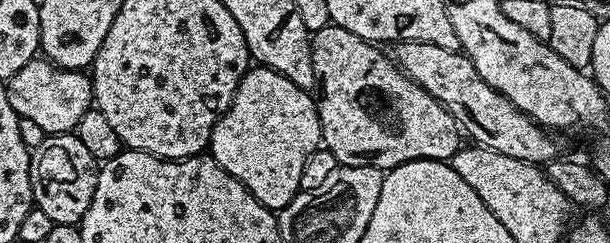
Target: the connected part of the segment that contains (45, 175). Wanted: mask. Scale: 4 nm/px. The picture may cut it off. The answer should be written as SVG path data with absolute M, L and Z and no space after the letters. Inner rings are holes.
M48 134L32 157L32 199L53 224L79 225L94 198L100 173L98 161L74 134Z

